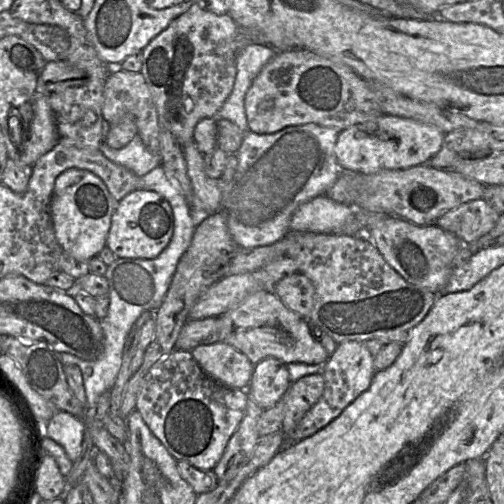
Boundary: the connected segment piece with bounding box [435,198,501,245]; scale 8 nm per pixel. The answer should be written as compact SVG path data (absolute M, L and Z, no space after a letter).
M480 198L447 211L438 218L435 225L456 235L462 244L474 245L496 225L500 215Z

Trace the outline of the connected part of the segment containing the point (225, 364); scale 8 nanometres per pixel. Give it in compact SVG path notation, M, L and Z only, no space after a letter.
M216 342L197 346L191 353L200 368L213 380L229 388L247 390L254 365L234 347Z

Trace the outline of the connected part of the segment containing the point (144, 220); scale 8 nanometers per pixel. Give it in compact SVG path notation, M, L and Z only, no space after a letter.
M136 189L118 201L111 217L106 247L118 258L154 259L168 246L173 229L170 203L157 192Z

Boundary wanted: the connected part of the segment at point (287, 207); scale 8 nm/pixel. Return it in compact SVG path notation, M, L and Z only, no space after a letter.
M307 123L271 134L245 133L237 151L236 172L230 181L221 181L219 209L226 213L228 230L239 247L255 248L280 240L290 231L294 211L301 204L325 195L340 174L335 144L341 131Z

